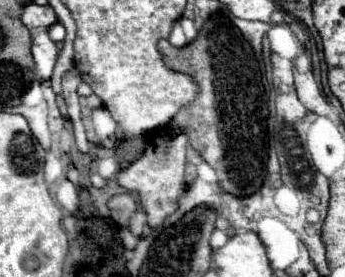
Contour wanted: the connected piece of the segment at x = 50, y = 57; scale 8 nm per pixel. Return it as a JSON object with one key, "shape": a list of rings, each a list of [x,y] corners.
{"shape":[[[47,31],[33,37],[31,53],[33,53],[33,59],[35,59],[35,71],[37,71],[39,79],[47,81],[51,77],[51,73],[53,73],[53,67],[55,67],[57,55],[59,55],[57,45],[49,39]]]}

